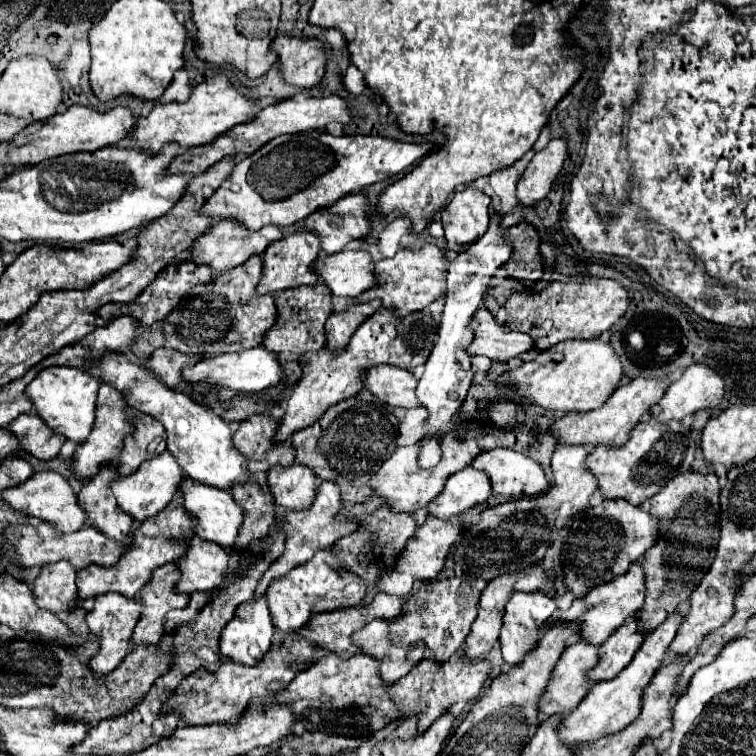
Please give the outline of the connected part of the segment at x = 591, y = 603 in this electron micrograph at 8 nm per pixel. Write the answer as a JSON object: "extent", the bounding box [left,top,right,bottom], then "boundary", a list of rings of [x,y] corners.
{"extent":[551,562,645,646],"boundary":[[[633,562],[629,572],[623,576],[617,576],[615,580],[601,584],[593,588],[585,598],[573,600],[569,610],[557,610],[555,618],[551,618],[551,626],[557,626],[559,622],[579,622],[579,638],[581,642],[595,642],[595,646],[603,644],[613,630],[623,626],[639,606],[643,606],[645,600],[645,576],[643,576],[643,566],[639,562]]]}

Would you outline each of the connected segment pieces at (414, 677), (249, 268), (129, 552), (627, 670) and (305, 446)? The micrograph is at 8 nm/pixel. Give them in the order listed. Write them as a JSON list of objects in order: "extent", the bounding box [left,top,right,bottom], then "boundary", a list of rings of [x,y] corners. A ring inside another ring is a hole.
[{"extent":[389,656,491,734],"boundary":[[[463,656],[451,658],[451,662],[435,664],[431,660],[421,660],[407,676],[403,676],[399,682],[395,682],[389,688],[391,700],[399,706],[399,718],[417,718],[417,734],[425,732],[443,712],[447,712],[453,704],[461,700],[475,700],[483,688],[483,682],[487,680],[491,666],[487,660],[471,662]]]},{"extent":[163,256,277,356],"boundary":[[[251,256],[243,266],[217,274],[209,284],[195,286],[183,302],[163,320],[167,344],[181,354],[215,356],[259,346],[265,332],[277,320],[275,300],[257,296],[255,286],[261,278],[261,256]]]},{"extent":[79,492,193,600],"boundary":[[[177,492],[175,498],[161,510],[157,516],[147,518],[141,522],[139,530],[133,532],[133,540],[129,548],[121,554],[121,558],[111,566],[111,568],[101,568],[101,566],[87,566],[79,570],[79,594],[83,594],[83,600],[95,598],[99,594],[107,592],[117,592],[123,594],[125,598],[135,598],[135,594],[147,584],[151,578],[151,572],[167,562],[175,562],[187,548],[185,538],[193,536],[193,520],[187,518],[187,512],[183,510],[183,498]]]},{"extent":[559,614,683,748],"boundary":[[[669,614],[663,624],[659,624],[653,632],[645,634],[641,648],[635,652],[635,658],[629,662],[629,666],[625,666],[621,670],[621,674],[617,678],[605,680],[605,682],[595,682],[591,686],[591,690],[587,692],[587,698],[583,698],[583,702],[575,710],[571,710],[571,714],[563,716],[563,730],[559,730],[559,734],[563,734],[563,742],[567,742],[567,746],[577,748],[581,744],[595,742],[603,736],[617,734],[619,730],[629,726],[639,716],[643,690],[651,682],[655,670],[663,664],[667,646],[673,642],[681,620],[683,620],[681,614]]]},{"extent":[291,394,397,504],"boundary":[[[361,394],[331,406],[315,424],[295,432],[291,446],[295,446],[297,464],[311,468],[319,480],[339,484],[343,504],[359,504],[371,498],[373,490],[369,488],[369,480],[395,452],[395,440],[397,424],[383,416],[365,414],[365,394]]]}]

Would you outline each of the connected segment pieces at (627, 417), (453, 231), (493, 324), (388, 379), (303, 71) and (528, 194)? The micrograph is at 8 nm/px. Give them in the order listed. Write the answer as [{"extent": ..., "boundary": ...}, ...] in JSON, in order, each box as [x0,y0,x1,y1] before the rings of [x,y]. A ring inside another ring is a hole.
[{"extent":[551,378,669,448],"boundary":[[[635,378],[635,380],[619,386],[615,390],[615,394],[611,394],[611,398],[607,398],[607,402],[601,408],[585,412],[585,414],[565,414],[565,416],[557,418],[551,424],[551,436],[555,436],[557,444],[567,444],[567,446],[573,446],[573,444],[581,444],[587,448],[597,446],[597,444],[621,446],[623,442],[627,442],[629,430],[637,422],[647,418],[649,408],[661,400],[667,386],[669,386],[669,382],[663,378]]]},{"extent":[441,186,489,252],"boundary":[[[471,186],[455,192],[453,200],[441,212],[441,224],[443,224],[443,230],[445,230],[447,250],[453,250],[453,252],[467,250],[467,246],[471,242],[479,240],[487,232],[487,226],[489,226],[489,198],[481,192],[477,192]]]},{"extent":[467,308,533,362],"boundary":[[[481,308],[479,314],[475,314],[475,322],[471,324],[471,330],[475,330],[475,340],[467,348],[471,356],[481,354],[495,362],[507,362],[533,348],[533,342],[527,334],[507,330],[485,308]]]},{"extent":[363,364,417,408],"boundary":[[[391,364],[369,366],[363,370],[363,388],[383,404],[399,408],[417,408],[417,380],[405,370]]]},{"extent":[271,36,327,88],"boundary":[[[277,36],[271,48],[277,50],[279,72],[287,84],[313,88],[321,82],[327,58],[319,40]]]},{"extent":[517,140,567,208],"boundary":[[[551,140],[543,150],[539,150],[531,158],[531,162],[527,164],[517,182],[517,198],[523,208],[535,206],[549,194],[551,184],[557,178],[565,158],[567,158],[565,140]]]}]

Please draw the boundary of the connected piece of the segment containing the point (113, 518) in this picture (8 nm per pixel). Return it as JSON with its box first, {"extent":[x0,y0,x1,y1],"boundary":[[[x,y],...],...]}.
{"extent":[77,466,133,542],"boundary":[[[109,466],[101,468],[101,472],[79,492],[77,500],[79,506],[89,514],[89,526],[117,542],[123,542],[131,532],[133,518],[117,506],[109,486],[113,480],[117,480],[117,470]]]}

